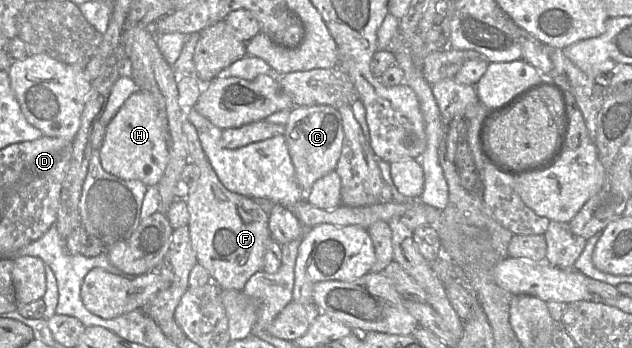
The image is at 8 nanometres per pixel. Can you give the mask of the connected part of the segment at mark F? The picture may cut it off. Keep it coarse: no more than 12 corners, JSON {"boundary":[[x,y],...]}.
{"boundary":[[183,121],[200,175],[186,198],[197,262],[221,289],[264,266],[269,214],[218,179]]}

